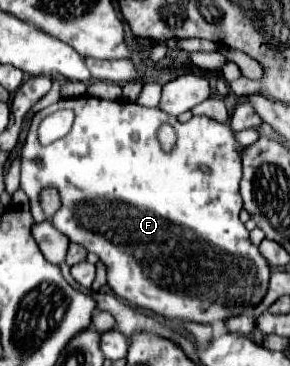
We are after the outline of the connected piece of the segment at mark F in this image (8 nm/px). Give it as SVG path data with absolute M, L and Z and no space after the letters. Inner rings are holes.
M78 96L78 98L62 98L58 100L54 106L48 106L44 110L40 110L32 124L30 124L30 132L26 136L26 144L22 148L22 178L20 178L20 188L26 192L26 196L30 198L30 210L32 210L32 218L34 222L44 222L46 214L42 210L40 204L40 192L44 188L56 188L60 194L60 208L58 212L50 218L50 222L70 238L70 242L80 244L82 248L86 248L88 252L94 252L106 266L108 266L108 286L112 288L112 292L126 300L130 306L140 308L140 310L150 310L154 314L166 316L166 318L178 318L178 320L190 320L190 322L218 322L218 320L226 320L230 316L242 314L246 310L252 310L256 304L262 302L266 290L268 290L268 278L270 278L270 266L268 262L264 262L264 256L260 254L258 246L254 246L250 242L250 232L246 230L246 226L240 222L238 214L242 210L242 196L240 196L240 180L242 180L242 162L240 162L240 146L234 140L234 132L230 130L228 124L216 122L208 116L192 116L192 120L188 120L186 124L180 124L174 116L164 114L162 118L162 110L158 108L144 108L138 106L134 102L126 102L126 100L104 100L104 98L96 98L96 96ZM58 108L72 108L76 118L74 118L74 126L72 132L66 134L62 140L56 140L54 146L40 146L38 142L38 124L42 122L44 116L48 116L50 112L58 110ZM162 124L170 124L176 132L176 144L172 146L170 152L164 152L158 140L158 130Z

